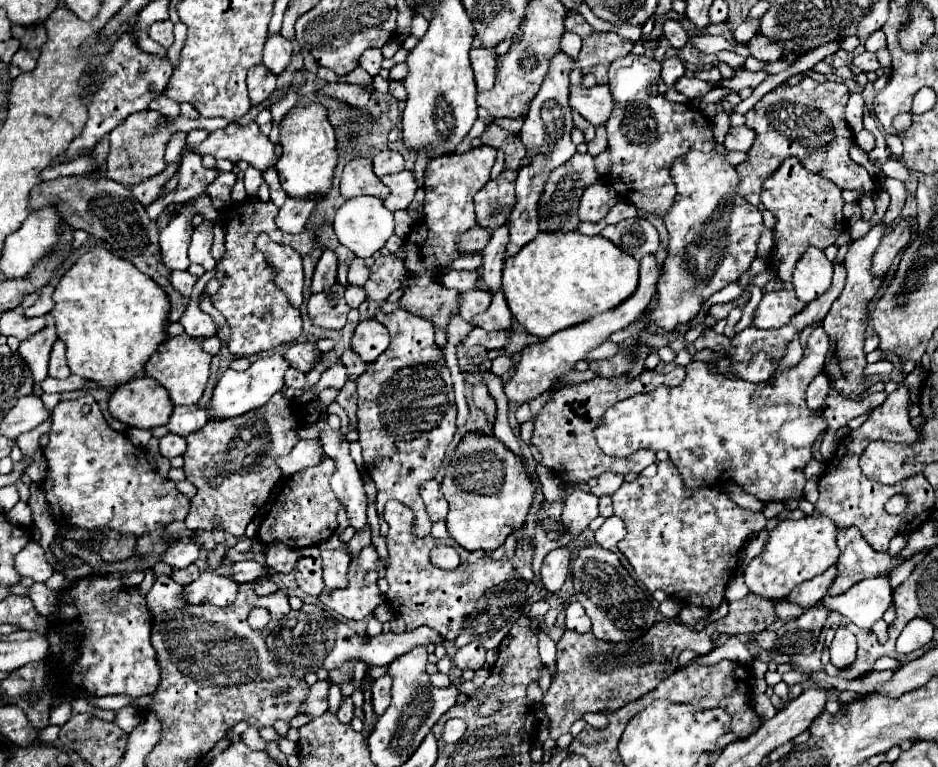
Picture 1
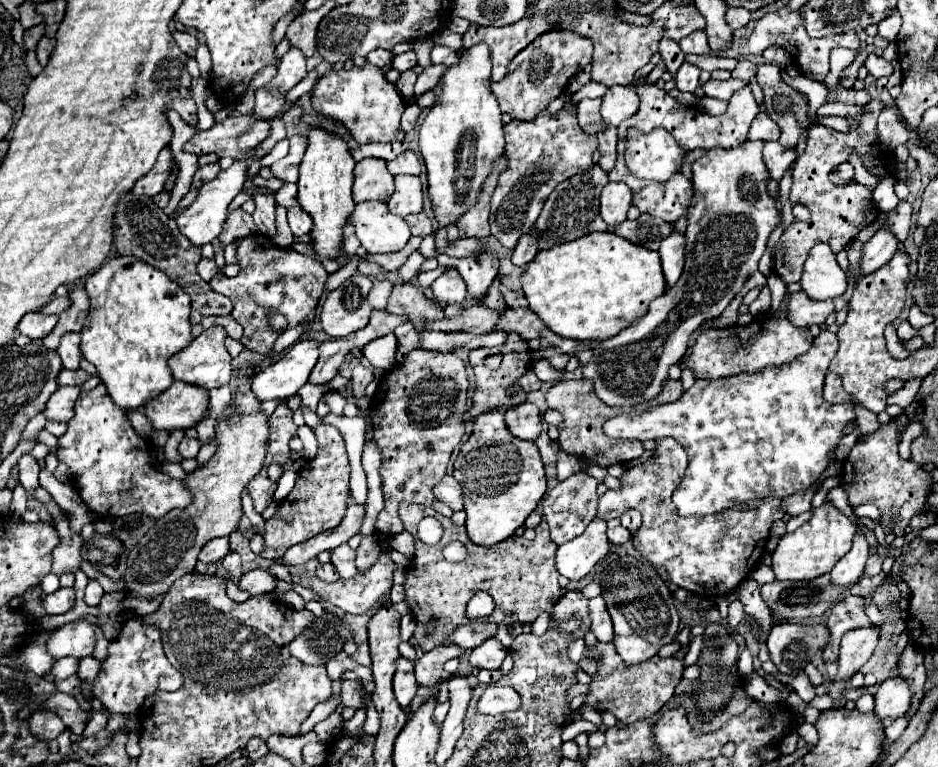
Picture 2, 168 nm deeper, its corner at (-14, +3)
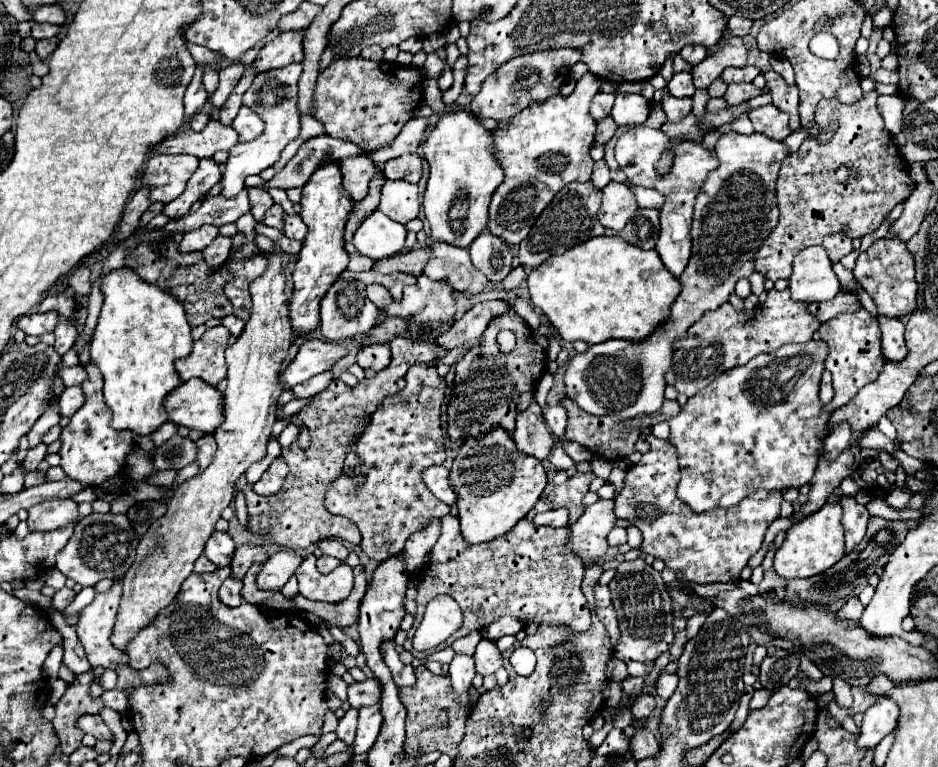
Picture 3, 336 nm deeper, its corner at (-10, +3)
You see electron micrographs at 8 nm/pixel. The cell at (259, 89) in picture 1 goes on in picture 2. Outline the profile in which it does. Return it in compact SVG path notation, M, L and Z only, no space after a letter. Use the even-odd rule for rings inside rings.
M260 87L256 89L256 107L254 115L258 119L274 119L278 111L284 107L286 95L284 93L270 93L270 89Z

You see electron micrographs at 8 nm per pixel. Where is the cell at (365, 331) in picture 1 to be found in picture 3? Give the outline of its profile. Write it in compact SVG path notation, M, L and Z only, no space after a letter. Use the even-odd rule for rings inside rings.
M388 343L362 347L358 351L358 365L362 369L374 369L374 371L386 369L390 365L390 349L388 349Z

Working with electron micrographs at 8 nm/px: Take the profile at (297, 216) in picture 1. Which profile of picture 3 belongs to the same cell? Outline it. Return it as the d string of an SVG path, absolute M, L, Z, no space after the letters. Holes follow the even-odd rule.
M288 215L284 219L284 235L288 239L296 239L296 241L302 241L306 237L306 225L300 219L300 215Z

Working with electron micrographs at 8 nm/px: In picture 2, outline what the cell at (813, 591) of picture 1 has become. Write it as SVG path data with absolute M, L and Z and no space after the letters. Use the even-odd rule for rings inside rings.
M860 533L854 535L852 549L834 565L830 571L830 583L832 585L852 585L862 577L862 569L868 557L868 543Z

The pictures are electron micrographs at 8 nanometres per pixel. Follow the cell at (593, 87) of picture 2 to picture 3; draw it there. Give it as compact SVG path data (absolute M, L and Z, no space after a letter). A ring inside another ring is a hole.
M586 73L578 83L572 95L562 97L552 95L542 103L534 103L520 111L516 117L510 121L500 121L498 129L492 131L494 137L494 157L504 169L504 181L502 185L494 191L492 203L490 203L490 223L488 231L496 237L502 237L508 245L518 245L538 219L538 215L550 205L554 195L566 187L572 181L588 181L592 175L592 157L590 157L590 147L594 143L594 133L596 133L596 121L590 115L590 103L592 97L600 91L600 79L594 77L592 73Z

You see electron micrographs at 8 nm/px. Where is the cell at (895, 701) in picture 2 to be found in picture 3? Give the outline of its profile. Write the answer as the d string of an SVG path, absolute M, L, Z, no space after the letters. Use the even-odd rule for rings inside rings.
M888 697L878 699L864 713L864 721L858 737L858 749L864 751L874 749L888 733L896 729L896 721L898 721L898 707Z

